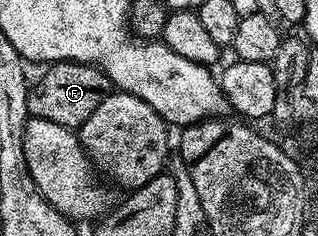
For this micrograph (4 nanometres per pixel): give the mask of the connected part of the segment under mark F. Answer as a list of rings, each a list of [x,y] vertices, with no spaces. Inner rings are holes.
[[[56,62],[45,67],[42,79],[33,83],[28,92],[28,112],[31,118],[40,120],[52,120],[52,124],[64,124],[71,128],[81,128],[84,120],[100,108],[100,100],[104,100],[112,92],[110,77],[102,71],[101,66],[95,66],[89,62]]]

